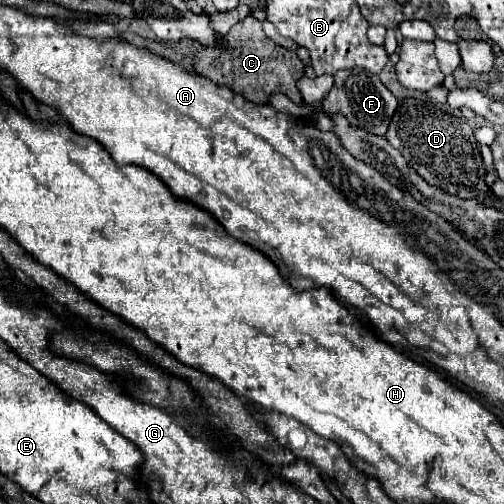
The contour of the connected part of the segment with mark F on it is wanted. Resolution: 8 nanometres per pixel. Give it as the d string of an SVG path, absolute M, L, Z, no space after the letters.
M360 67L338 71L334 75L334 87L322 103L322 111L326 115L342 113L354 127L366 129L374 135L384 135L386 133L388 123L390 123L396 107L398 107L396 97L384 87L380 77L374 75L374 73L368 73L366 69L360 69Z

